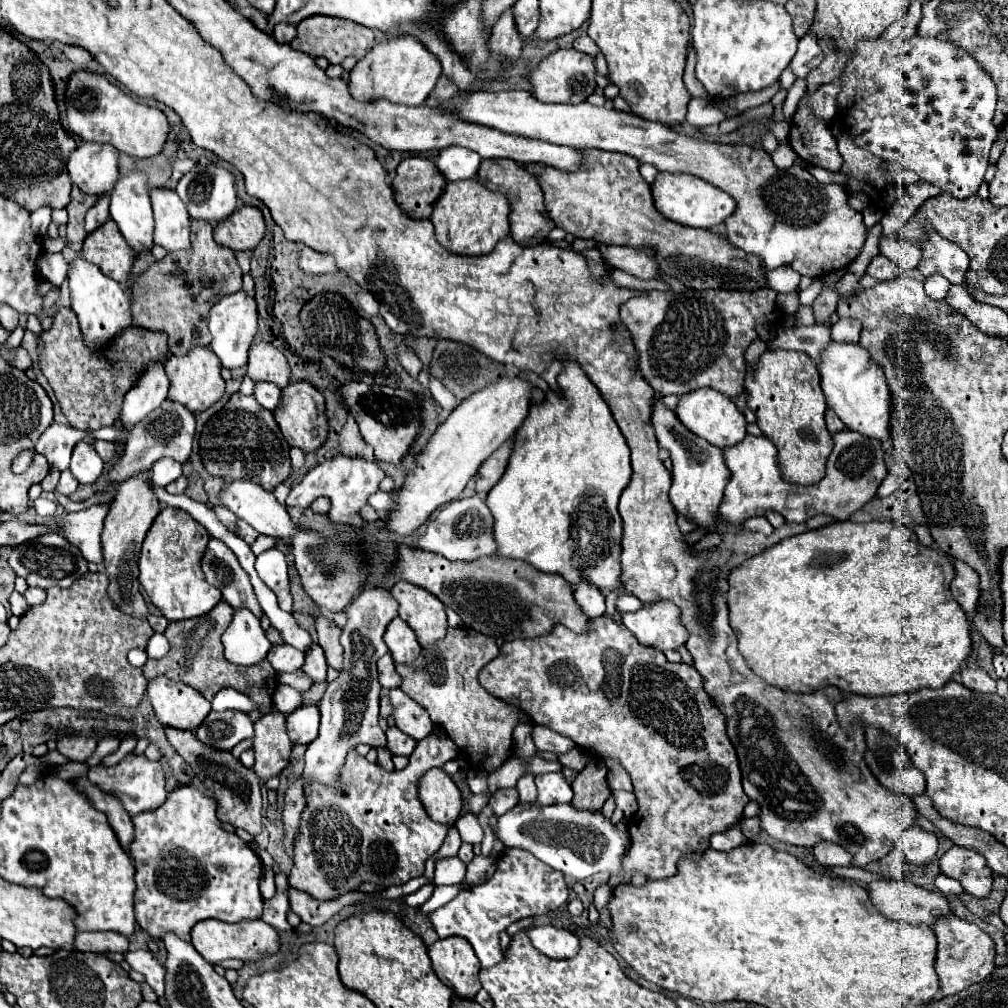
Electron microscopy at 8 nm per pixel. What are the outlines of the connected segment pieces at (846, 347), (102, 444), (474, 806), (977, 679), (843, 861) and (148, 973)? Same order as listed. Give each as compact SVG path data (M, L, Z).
M830 342L820 356L818 372L822 380L822 390L826 396L828 406L842 418L842 422L868 438L888 442L892 430L892 410L894 398L890 384L886 382L884 370L872 360L866 348L860 344L848 342Z
M96 440L96 442L94 442L94 448L98 450L98 454L100 454L100 458L102 458L104 462L112 462L112 460L122 452L116 444L106 442L106 440Z
M468 792L468 796L464 796L464 802L468 804L468 812L478 814L478 812L486 806L488 798L490 798L490 794L488 794L488 796L480 796L480 794L472 794L472 792Z
M964 668L962 670L962 684L974 692L984 692L984 694L996 692L996 682L982 668L976 668L976 670Z
M820 842L818 846L814 846L814 858L822 866L852 866L850 852L842 850L842 846L830 844L830 842Z
M136 950L136 952L126 952L124 960L130 964L132 970L140 972L146 983L152 986L152 990L156 992L158 1000L164 1002L164 978L166 978L166 966L162 962L158 962L158 958L150 952L150 950Z

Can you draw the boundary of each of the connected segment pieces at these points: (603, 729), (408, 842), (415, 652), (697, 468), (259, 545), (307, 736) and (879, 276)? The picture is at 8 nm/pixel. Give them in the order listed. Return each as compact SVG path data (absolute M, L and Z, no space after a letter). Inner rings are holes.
M604 614L604 616L588 622L588 630L582 632L582 634L576 634L576 632L568 630L566 626L562 626L562 624L554 624L554 628L546 636L504 642L502 648L500 648L500 654L492 662L488 662L486 668L480 670L480 684L492 696L496 696L496 698L500 698L500 700L504 700L508 704L514 704L514 706L522 708L530 716L530 720L534 724L548 726L550 730L554 730L554 732L558 732L562 736L572 738L588 754L592 754L596 758L602 758L602 760L606 760L606 758L618 760L620 766L632 778L634 794L638 798L638 812L630 818L630 838L632 838L632 844L630 844L628 854L624 854L624 858L622 858L622 870L620 870L620 874L610 876L610 880L608 880L608 886L612 890L616 886L620 886L620 884L630 884L634 872L642 872L648 880L660 880L660 878L674 876L678 872L678 862L684 856L702 854L708 848L708 842L710 842L712 834L724 832L724 830L732 828L734 824L738 824L740 818L742 818L744 806L750 802L750 798L742 790L742 776L740 776L740 768L738 768L738 758L736 758L734 746L730 744L730 740L726 736L726 716L714 706L714 702L710 702L710 698L708 698L708 694L704 690L702 676L694 670L694 666L672 664L656 648L640 646L638 640L634 638L634 634L630 634L630 630L626 630L626 626L614 622L614 618L608 616L608 614Z
M430 734L426 740L418 742L414 754L410 756L410 764L404 770L386 772L382 766L368 762L356 750L350 750L346 756L346 770L342 772L344 794L330 794L330 790L318 790L318 786L310 792L310 802L302 812L302 830L294 850L294 868L288 876L290 886L308 892L316 900L334 900L346 892L358 890L364 882L372 882L376 886L402 886L408 880L422 876L426 858L438 852L448 826L434 822L426 814L418 800L417 783L428 769L443 767L446 762L455 759L459 751L448 736Z
M394 618L388 624L384 642L386 642L394 662L398 662L398 664L412 664L420 656L420 646L416 642L416 634L400 618Z
M662 394L654 396L654 406L652 406L652 426L658 438L660 448L670 452L672 458L672 488L670 488L670 500L674 508L692 518L698 526L712 528L716 524L716 508L718 502L722 500L722 490L726 482L730 480L730 470L726 470L726 464L722 462L722 450L712 446L710 442L702 440L700 436L692 434L676 416L674 410L670 410L662 402Z
M259 534L255 542L250 546L250 548L255 554L255 556L258 556L262 552L273 548L278 541L278 538L267 536L264 534Z
M300 706L288 714L288 736L294 744L310 744L318 736L320 714L316 706Z
M878 254L876 258L872 258L866 272L876 280L892 280L892 278L900 276L900 266L896 262L892 262L890 258Z

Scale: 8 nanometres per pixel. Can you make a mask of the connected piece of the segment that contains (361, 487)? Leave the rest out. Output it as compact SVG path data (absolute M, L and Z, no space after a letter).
M336 454L330 460L324 460L322 464L314 466L302 479L299 485L292 488L290 496L286 498L288 506L302 506L308 508L312 500L316 500L318 496L326 496L330 498L332 506L334 506L334 516L336 516L336 508L340 508L340 524L350 524L350 526L364 526L364 518L360 516L360 510L368 504L370 494L380 490L380 482L384 480L384 470L370 460L364 458L356 458L356 456L346 456L346 454Z

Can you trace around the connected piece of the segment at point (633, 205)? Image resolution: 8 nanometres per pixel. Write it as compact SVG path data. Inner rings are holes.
M582 150L582 152L586 152L586 170L580 170L580 174L566 174L564 170L550 170L550 166L526 166L528 170L530 170L530 174L534 174L536 178L538 178L538 182L540 182L540 186L542 186L542 192L544 192L544 200L546 200L546 212L548 212L548 216L554 220L554 224L558 226L558 228L562 228L562 230L566 230L568 234L572 234L572 236L576 236L576 238L584 238L584 240L594 240L594 242L604 242L604 244L618 244L618 246L650 246L650 248L654 248L656 250L656 254L658 254L658 262L660 262L660 268L662 268L662 272L664 274L668 274L668 276L674 276L674 278L678 278L682 284L686 284L686 286L690 286L690 288L694 288L694 290L708 290L708 288L726 288L726 290L730 290L730 288L734 288L734 290L756 290L756 288L762 288L762 286L766 286L766 272L762 270L762 266L760 266L760 262L758 262L758 258L754 258L752 254L744 254L742 250L738 250L738 248L734 248L734 246L730 246L722 236L716 236L716 234L712 234L712 232L708 232L708 230L702 230L702 228L686 228L686 226L682 226L682 224L678 224L678 222L672 222L672 220L666 220L658 210L656 210L656 206L654 206L654 200L650 198L650 186L646 184L646 180L640 176L640 172L638 172L638 168L640 168L640 162L636 160L636 158L630 158L630 156L626 156L626 154L618 154L618 152L602 152L602 150L598 150L598 152L592 152L590 150L590 154L588 154L588 150Z

